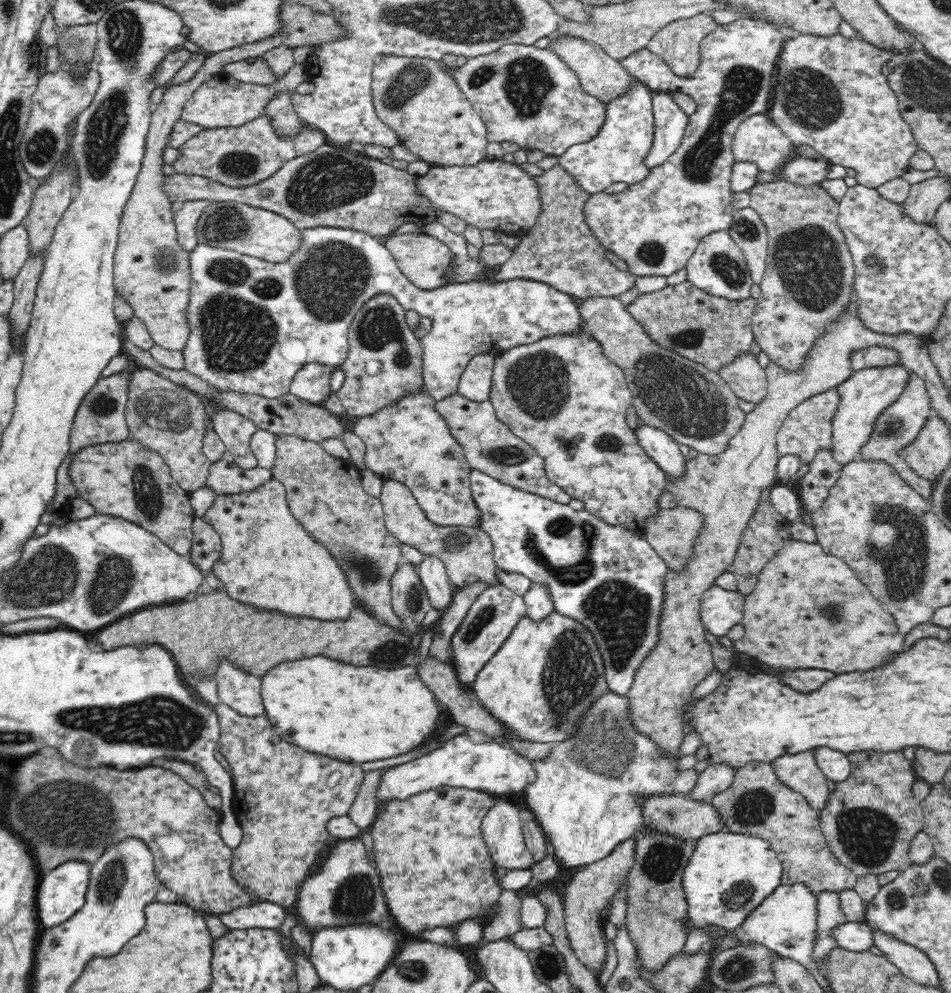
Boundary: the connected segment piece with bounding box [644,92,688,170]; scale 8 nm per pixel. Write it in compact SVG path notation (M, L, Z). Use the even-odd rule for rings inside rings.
M658 92L652 98L654 136L652 147L644 158L648 170L664 164L676 153L688 124L688 115L672 100L667 92Z

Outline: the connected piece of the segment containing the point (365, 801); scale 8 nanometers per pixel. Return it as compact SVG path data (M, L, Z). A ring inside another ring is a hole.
M384 770L367 772L365 774L360 790L357 792L357 797L352 803L347 815L350 820L356 824L360 832L369 832L371 824L376 820L377 812L380 808L376 805L376 786L380 782L380 774Z

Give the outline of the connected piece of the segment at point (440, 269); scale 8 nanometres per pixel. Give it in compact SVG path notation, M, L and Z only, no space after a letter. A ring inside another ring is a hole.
M392 234L384 239L387 249L396 259L399 269L413 282L413 284L423 290L433 290L445 285L444 276L448 274L448 268L452 264L454 255L447 244L440 239L424 234L403 235Z

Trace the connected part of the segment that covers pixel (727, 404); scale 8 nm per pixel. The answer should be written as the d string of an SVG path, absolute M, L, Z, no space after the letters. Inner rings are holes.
M592 296L574 298L574 301L585 330L600 343L603 353L623 370L627 385L633 392L632 406L646 425L663 430L678 444L686 444L702 454L715 455L727 449L732 438L739 433L747 413L739 407L739 398L730 385L716 371L654 343L618 297Z

